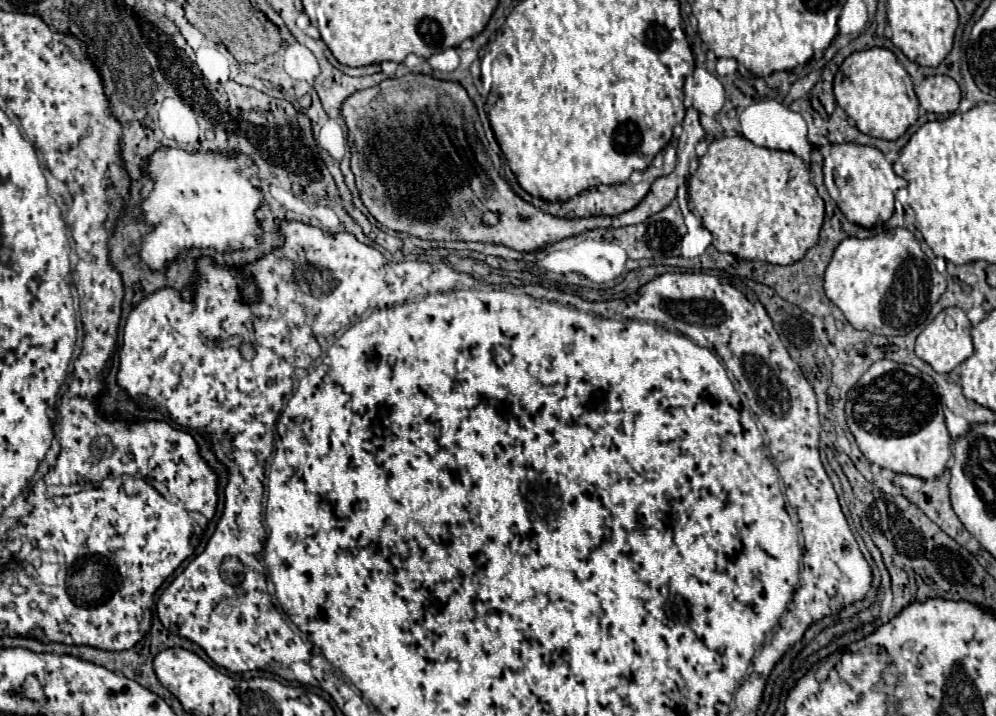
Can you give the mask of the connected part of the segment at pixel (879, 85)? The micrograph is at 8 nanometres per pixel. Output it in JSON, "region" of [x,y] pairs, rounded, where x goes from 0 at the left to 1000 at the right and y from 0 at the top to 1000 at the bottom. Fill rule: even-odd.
{"region":[[[867,68],[855,74],[841,96],[837,108],[837,133],[843,149],[849,152],[851,163],[859,177],[876,191],[898,197],[910,186],[922,166],[922,135],[918,130],[914,105],[902,88],[894,68]]]}

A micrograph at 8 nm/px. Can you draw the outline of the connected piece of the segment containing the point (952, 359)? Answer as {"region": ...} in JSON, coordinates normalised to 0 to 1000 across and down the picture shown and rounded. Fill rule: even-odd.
{"region":[[[952,429],[940,440],[936,451],[932,451],[922,473],[920,473],[920,496],[936,510],[940,521],[954,521],[960,510],[976,496],[976,468],[974,468],[974,448],[970,437],[962,429]]]}

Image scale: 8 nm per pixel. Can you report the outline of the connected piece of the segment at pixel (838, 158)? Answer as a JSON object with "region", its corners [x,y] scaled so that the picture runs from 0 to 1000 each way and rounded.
{"region":[[[849,197],[837,200],[833,205],[833,216],[827,222],[827,258],[853,311],[878,317],[880,311],[892,309],[896,303],[898,270],[904,261],[910,261],[910,253],[898,242],[896,228],[890,225],[884,208]]]}

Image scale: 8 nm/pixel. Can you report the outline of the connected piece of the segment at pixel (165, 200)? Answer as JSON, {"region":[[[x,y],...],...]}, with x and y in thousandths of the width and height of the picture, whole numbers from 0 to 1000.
{"region":[[[161,208],[147,233],[155,264],[145,275],[143,300],[155,320],[143,334],[141,359],[151,376],[163,376],[181,351],[191,345],[211,345],[215,351],[243,348],[247,328],[261,331],[255,295],[263,270],[251,258],[253,225],[245,216],[225,219],[213,214],[187,214],[181,208]]]}

